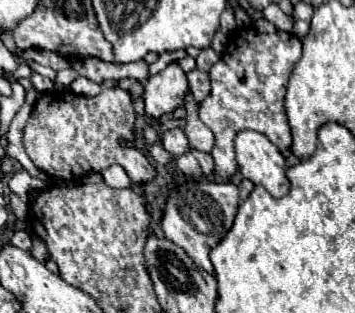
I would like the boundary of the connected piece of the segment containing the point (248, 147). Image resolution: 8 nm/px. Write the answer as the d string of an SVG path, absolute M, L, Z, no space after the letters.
M242 130L236 136L236 160L240 174L254 184L262 184L274 198L290 192L284 156L260 132Z

